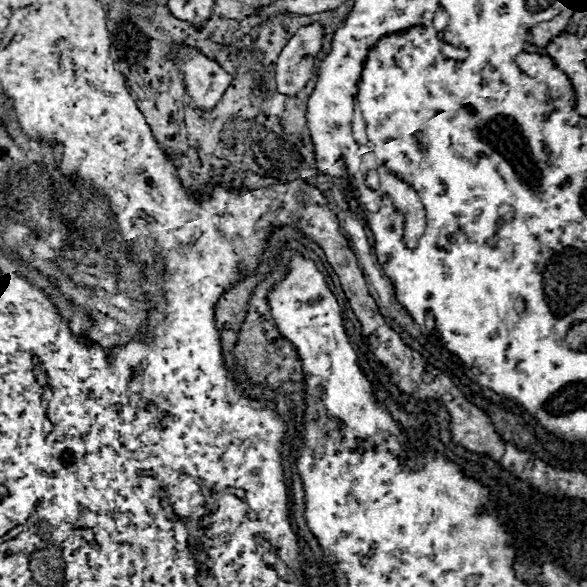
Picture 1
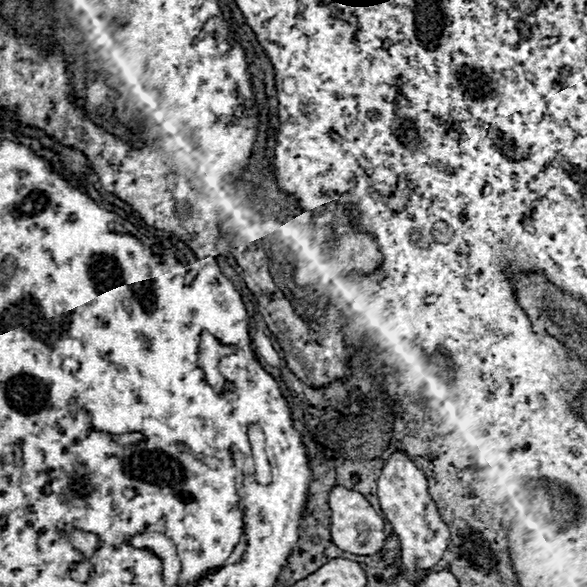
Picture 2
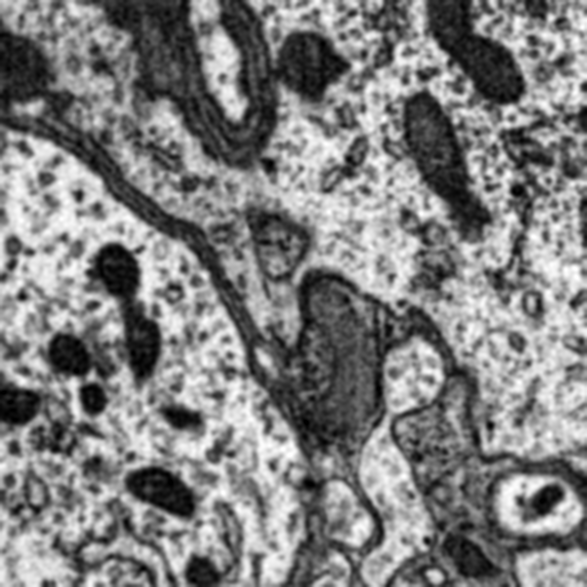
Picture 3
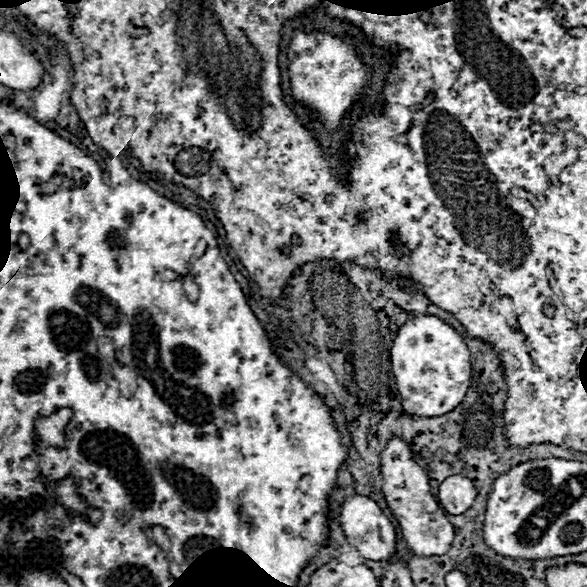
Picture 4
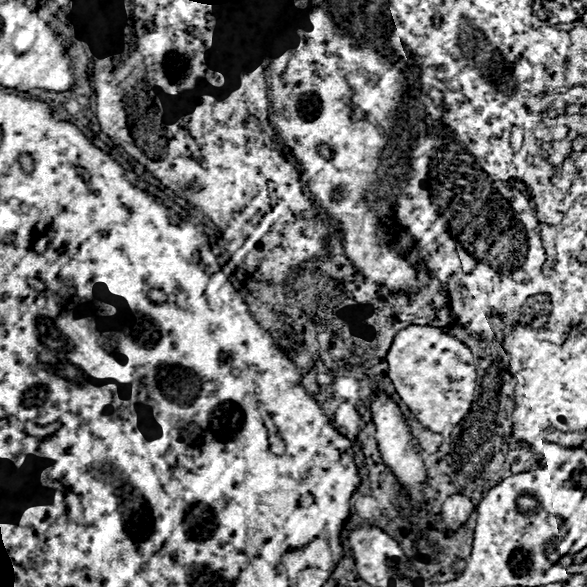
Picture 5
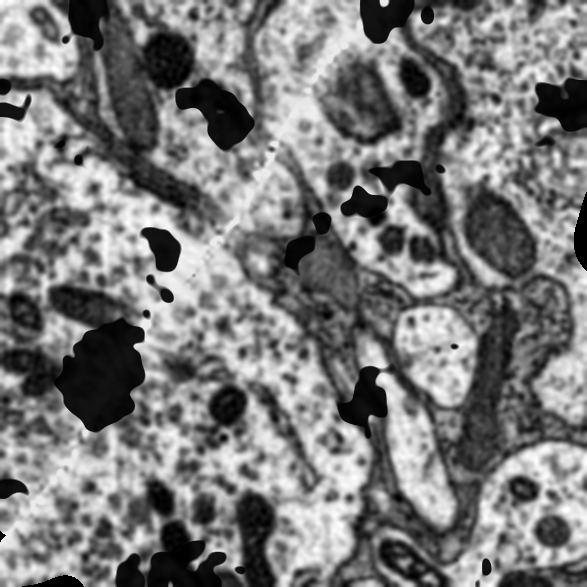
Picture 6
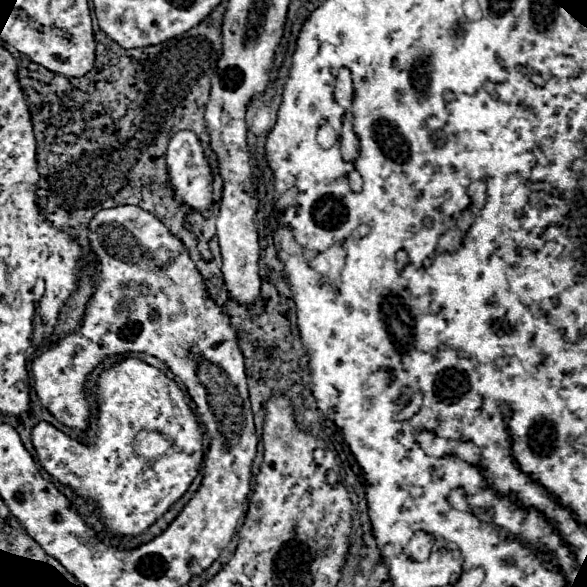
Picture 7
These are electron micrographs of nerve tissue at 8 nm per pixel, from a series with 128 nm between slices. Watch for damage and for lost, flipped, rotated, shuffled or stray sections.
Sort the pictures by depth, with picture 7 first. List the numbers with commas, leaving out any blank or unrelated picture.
7, 6, 5, 4, 3, 2, 1

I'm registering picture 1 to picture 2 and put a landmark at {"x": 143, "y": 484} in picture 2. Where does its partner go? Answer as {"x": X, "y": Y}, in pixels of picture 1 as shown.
{"x": 485, "y": 107}

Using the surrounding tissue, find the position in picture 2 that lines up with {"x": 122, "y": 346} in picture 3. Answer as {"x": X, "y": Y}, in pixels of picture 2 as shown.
{"x": 136, "y": 332}

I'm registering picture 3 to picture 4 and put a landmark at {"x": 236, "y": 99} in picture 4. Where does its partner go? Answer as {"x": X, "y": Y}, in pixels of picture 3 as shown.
{"x": 224, "y": 94}

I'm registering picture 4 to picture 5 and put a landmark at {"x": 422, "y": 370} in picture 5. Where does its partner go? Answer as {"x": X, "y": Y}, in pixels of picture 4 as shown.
{"x": 427, "y": 350}

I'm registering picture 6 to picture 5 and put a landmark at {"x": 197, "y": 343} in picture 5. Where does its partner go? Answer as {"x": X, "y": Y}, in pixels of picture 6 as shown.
{"x": 197, "y": 325}

